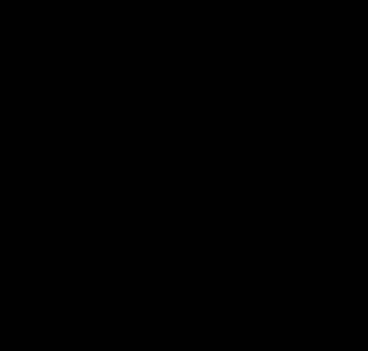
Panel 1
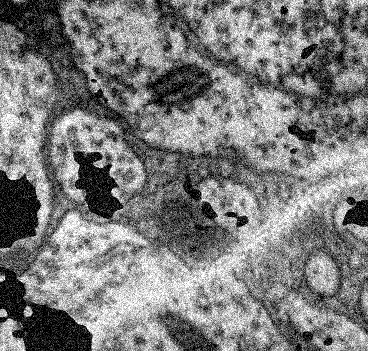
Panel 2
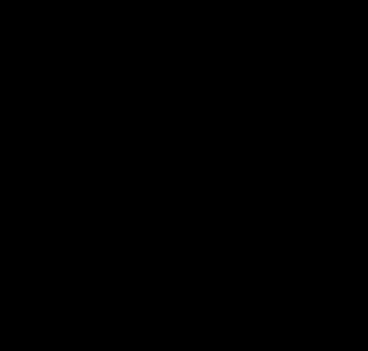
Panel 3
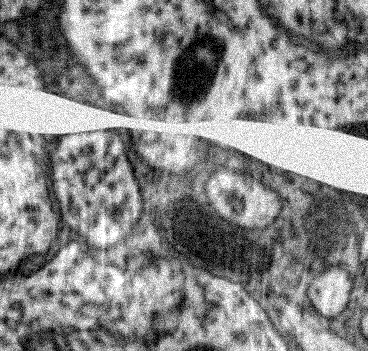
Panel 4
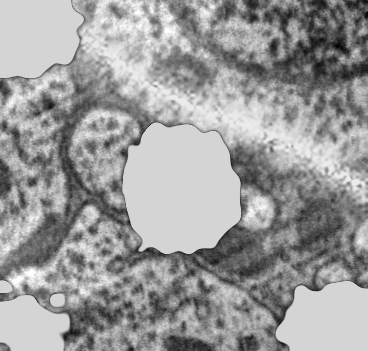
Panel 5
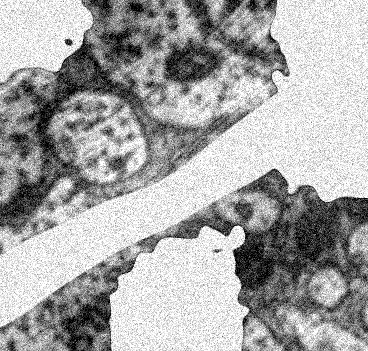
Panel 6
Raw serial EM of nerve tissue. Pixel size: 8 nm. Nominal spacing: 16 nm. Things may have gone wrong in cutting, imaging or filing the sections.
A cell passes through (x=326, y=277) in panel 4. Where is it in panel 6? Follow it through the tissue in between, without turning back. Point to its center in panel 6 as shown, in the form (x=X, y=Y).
(x=328, y=287)

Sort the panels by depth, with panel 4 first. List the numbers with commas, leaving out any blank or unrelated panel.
4, 6, 5, 2

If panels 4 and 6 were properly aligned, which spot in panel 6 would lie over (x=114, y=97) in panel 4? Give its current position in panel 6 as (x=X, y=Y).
(x=118, y=79)

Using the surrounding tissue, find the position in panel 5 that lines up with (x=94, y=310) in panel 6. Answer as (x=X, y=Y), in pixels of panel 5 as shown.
(x=95, y=306)

